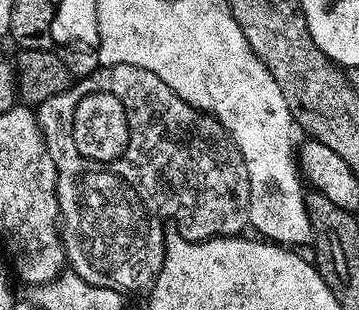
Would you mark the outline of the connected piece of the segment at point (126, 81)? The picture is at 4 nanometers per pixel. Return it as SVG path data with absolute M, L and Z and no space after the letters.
M109 65L96 68L95 78L91 85L81 90L82 96L92 97L96 94L108 94L117 97L127 111L127 125L130 127L129 143L123 156L117 161L117 171L125 175L131 184L133 197L143 205L145 197L151 201L155 195L171 197L179 203L181 228L177 231L187 241L210 241L212 237L234 237L248 228L247 212L251 202L249 171L245 159L239 156L235 141L211 113L195 109L185 99L181 99L153 71L145 71L132 65Z

